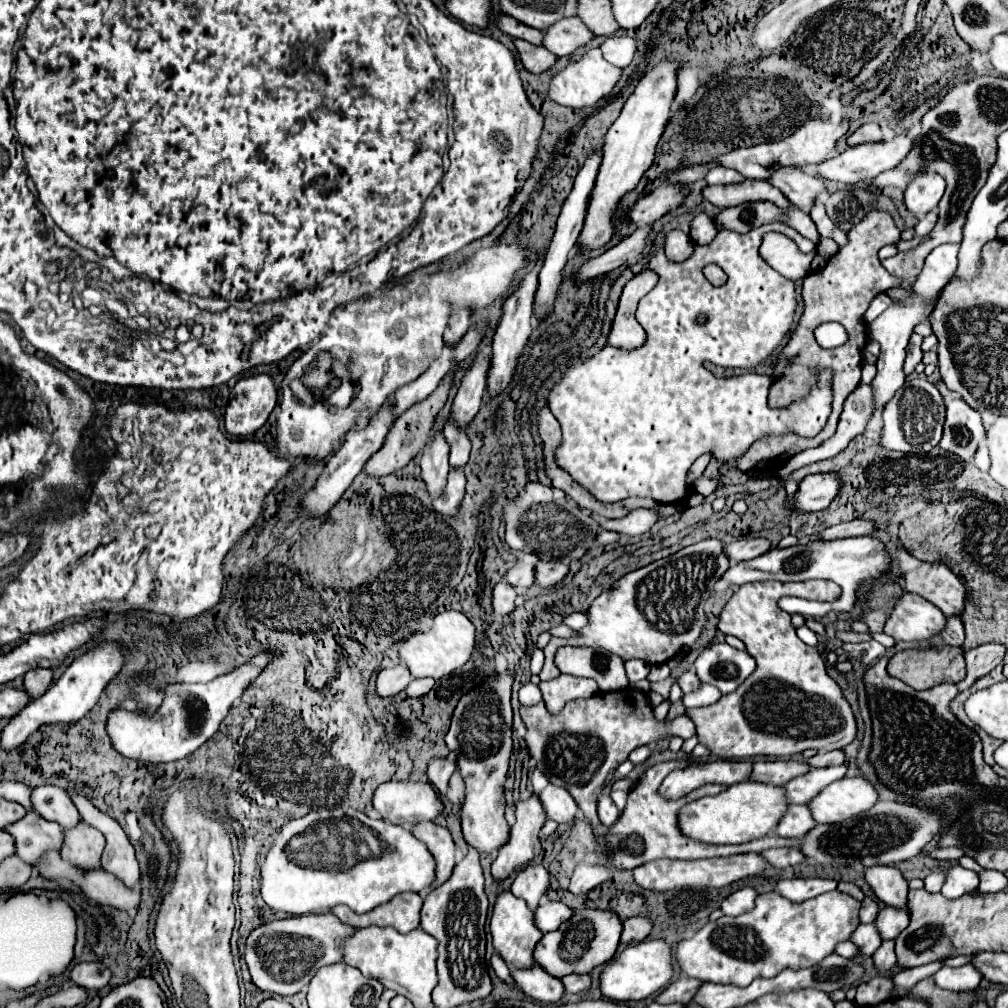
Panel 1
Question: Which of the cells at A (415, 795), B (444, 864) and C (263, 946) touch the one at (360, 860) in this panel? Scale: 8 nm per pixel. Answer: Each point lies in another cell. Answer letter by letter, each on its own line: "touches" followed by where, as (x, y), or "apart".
A: touches (393, 823)
B: touches (429, 853)
C: touches (306, 913)

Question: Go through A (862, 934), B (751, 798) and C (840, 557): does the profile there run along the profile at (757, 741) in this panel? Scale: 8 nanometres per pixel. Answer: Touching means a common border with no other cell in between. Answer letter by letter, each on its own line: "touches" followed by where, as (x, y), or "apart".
A: apart
B: apart
C: touches (795, 596)

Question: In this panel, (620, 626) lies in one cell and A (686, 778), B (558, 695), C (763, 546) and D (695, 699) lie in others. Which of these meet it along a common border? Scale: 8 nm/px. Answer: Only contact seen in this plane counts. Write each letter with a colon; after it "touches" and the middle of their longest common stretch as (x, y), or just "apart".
A: apart
B: touches (552, 679)
C: touches (726, 555)
D: apart

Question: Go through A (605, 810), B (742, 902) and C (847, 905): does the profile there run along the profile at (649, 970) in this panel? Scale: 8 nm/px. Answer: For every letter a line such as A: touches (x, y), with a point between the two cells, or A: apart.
A: apart
B: apart
C: touches (672, 953)

